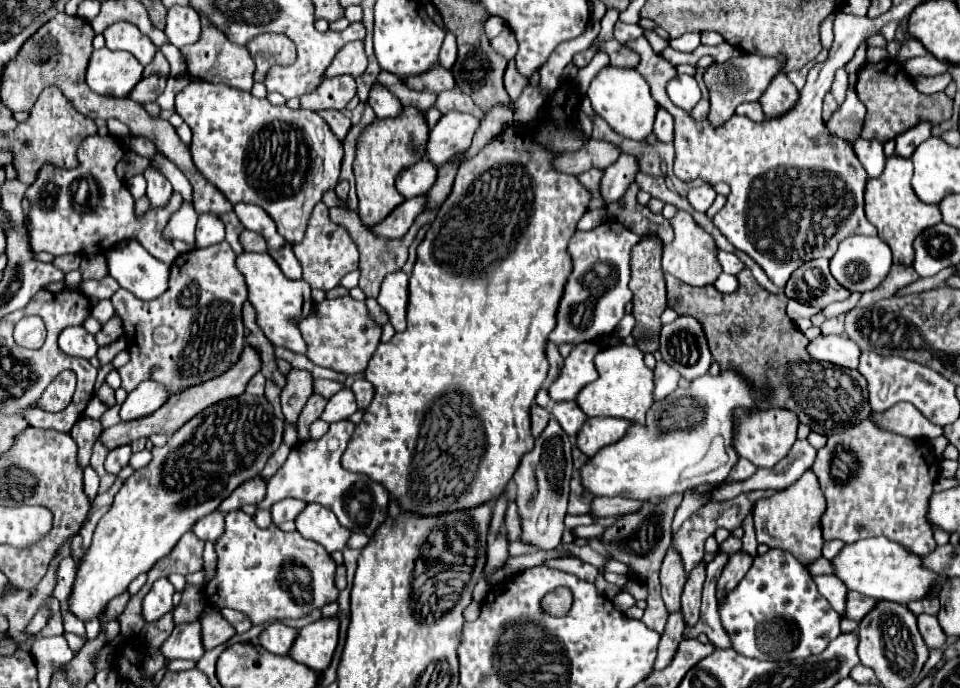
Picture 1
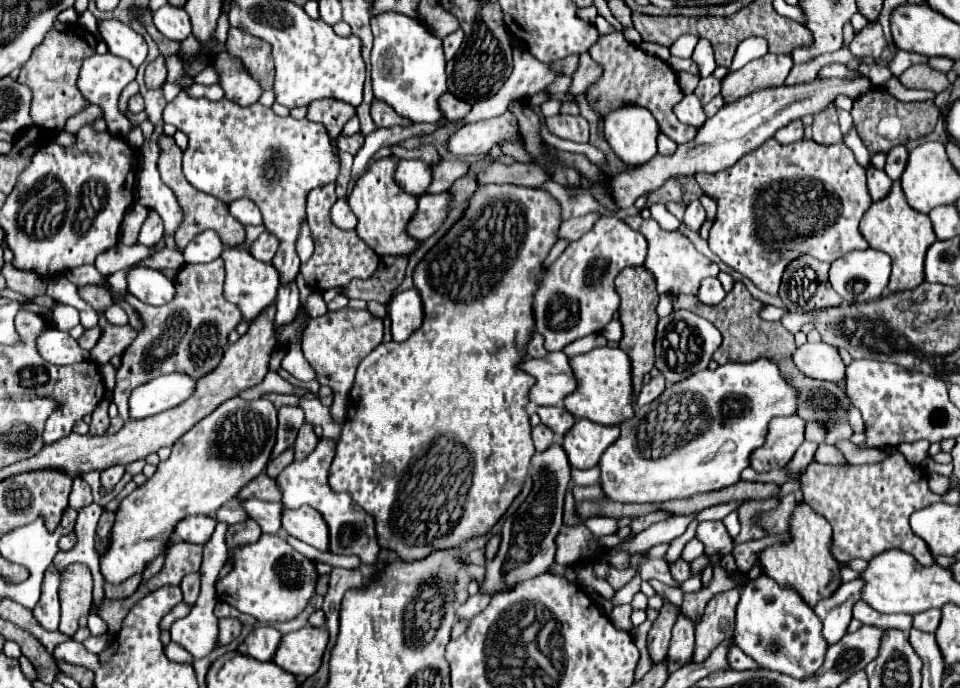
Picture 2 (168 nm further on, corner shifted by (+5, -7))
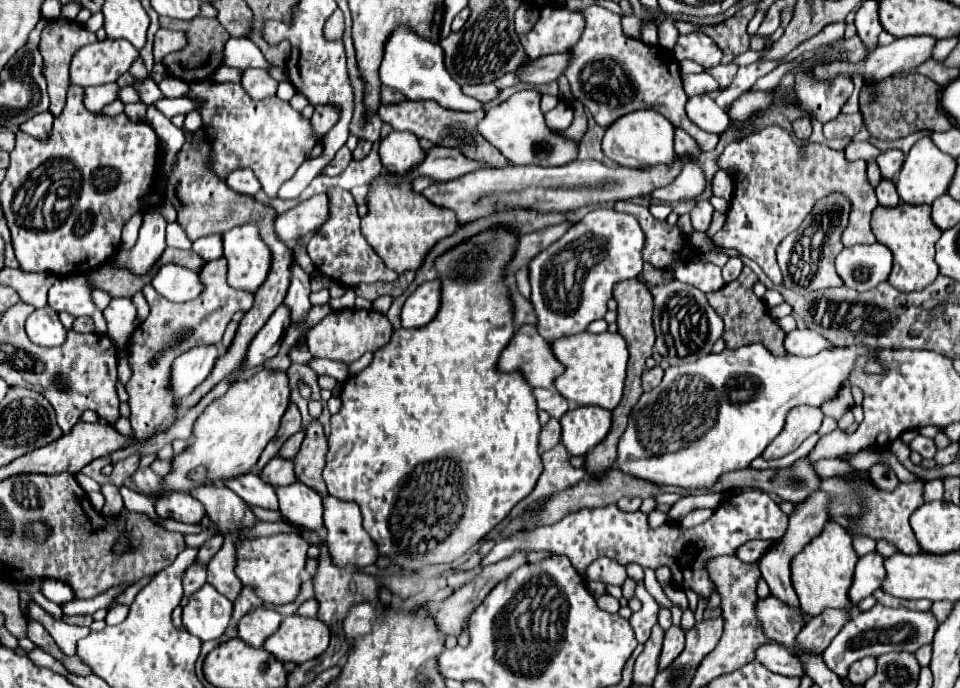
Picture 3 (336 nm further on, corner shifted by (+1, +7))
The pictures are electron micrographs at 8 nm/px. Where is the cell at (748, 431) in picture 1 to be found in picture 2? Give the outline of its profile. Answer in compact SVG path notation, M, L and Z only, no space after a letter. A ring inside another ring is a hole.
M797 415L775 417L769 423L765 447L759 447L751 455L751 467L757 473L785 467L803 441L805 441L805 421L801 417Z

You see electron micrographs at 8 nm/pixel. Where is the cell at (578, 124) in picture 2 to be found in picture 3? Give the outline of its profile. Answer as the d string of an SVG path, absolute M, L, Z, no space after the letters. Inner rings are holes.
M559 101L555 109L551 109L549 113L545 113L545 121L549 125L549 129L557 129L557 131L563 131L571 125L573 121L573 111L567 103Z

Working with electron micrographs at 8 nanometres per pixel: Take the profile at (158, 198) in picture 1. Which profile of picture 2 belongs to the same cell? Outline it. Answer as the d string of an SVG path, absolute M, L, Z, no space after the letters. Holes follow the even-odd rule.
M151 211L149 219L141 227L141 233L139 233L137 241L145 247L155 247L161 241L161 237L163 237L163 221L155 211Z

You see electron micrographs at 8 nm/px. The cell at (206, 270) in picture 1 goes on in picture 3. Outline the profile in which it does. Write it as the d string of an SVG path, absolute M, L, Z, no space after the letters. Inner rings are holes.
M225 257L207 261L199 271L199 279L203 283L201 295L185 303L173 303L161 297L159 293L155 293L151 285L143 287L143 295L151 307L151 313L129 337L127 355L129 355L131 377L125 385L129 393L127 403L131 407L129 421L139 441L145 441L155 433L165 431L169 425L175 423L173 395L165 389L165 385L169 383L169 369L173 359L195 345L219 345L233 313L247 311L253 305L253 293L245 293L229 287L225 273L227 273Z

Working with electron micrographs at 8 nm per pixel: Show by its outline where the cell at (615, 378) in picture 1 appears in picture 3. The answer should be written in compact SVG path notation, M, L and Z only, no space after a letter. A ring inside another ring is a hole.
M577 333L577 337L561 337L551 343L553 351L557 353L557 359L565 365L565 373L557 377L555 387L565 399L569 399L573 405L597 405L603 409L613 411L621 397L625 387L625 369L627 369L627 343L619 333Z

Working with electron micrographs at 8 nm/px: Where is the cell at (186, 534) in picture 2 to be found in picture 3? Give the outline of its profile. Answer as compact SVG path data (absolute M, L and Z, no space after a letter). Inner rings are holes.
M169 493L155 501L155 511L159 517L169 517L181 523L201 523L207 515L201 501L191 497L189 493Z

